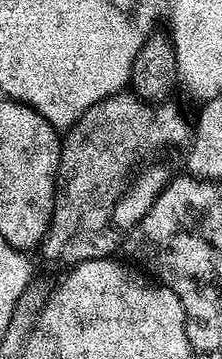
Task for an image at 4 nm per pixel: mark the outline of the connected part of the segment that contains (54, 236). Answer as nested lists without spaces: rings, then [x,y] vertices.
[[[115,93],[94,103],[63,134],[52,224],[42,242],[48,261],[65,261],[65,266],[71,267],[80,261],[111,258],[118,249],[118,233],[110,224],[112,211],[139,161],[163,145],[183,146],[189,140],[190,121],[180,114],[178,106],[155,105],[135,95],[124,96]]]

